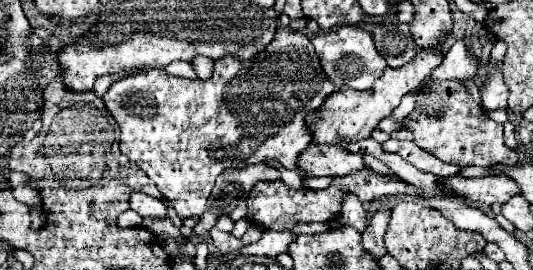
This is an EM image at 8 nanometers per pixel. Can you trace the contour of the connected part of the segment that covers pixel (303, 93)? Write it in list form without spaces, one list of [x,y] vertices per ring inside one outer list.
[[[281,29],[269,49],[249,61],[233,61],[233,57],[215,61],[213,77],[207,81],[191,81],[167,75],[165,69],[149,69],[115,81],[103,101],[119,123],[121,153],[145,171],[157,189],[173,203],[177,215],[187,219],[201,217],[205,213],[215,177],[227,167],[279,161],[285,169],[291,169],[301,177],[309,177],[297,165],[299,155],[309,145],[305,115],[319,107],[333,89],[335,85],[325,77],[309,37],[299,31]]]

